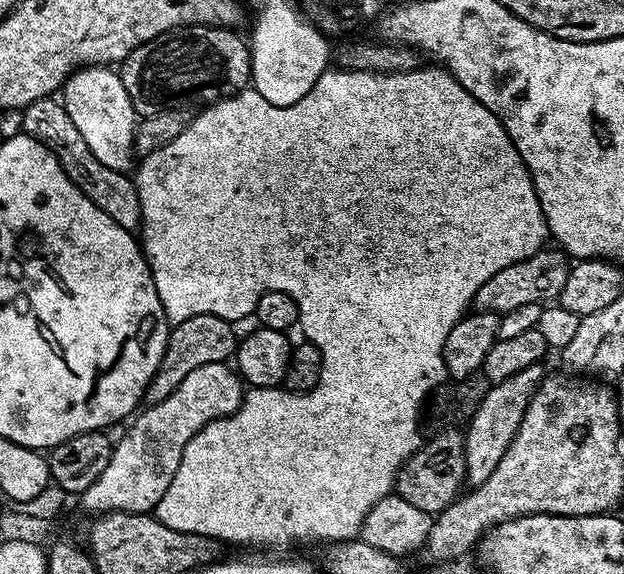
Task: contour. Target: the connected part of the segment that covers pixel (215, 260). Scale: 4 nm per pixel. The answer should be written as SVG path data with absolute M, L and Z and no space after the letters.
M336 66L318 77L314 82L314 86L310 86L310 94L298 98L298 102L294 102L290 106L274 106L270 102L266 102L266 98L262 98L262 94L258 94L255 90L238 92L234 96L228 96L224 100L217 100L215 104L209 104L203 110L197 111L193 115L191 122L186 126L186 130L182 130L182 134L178 134L178 138L174 138L174 142L162 146L159 152L152 152L139 161L138 167L134 172L134 179L138 190L138 198L140 199L140 228L142 233L144 232L144 236L142 235L142 247L145 256L148 258L148 265L152 267L154 286L158 290L158 298L162 302L162 310L168 316L169 325L181 324L186 322L186 318L194 318L198 314L214 314L223 320L239 322L243 316L251 317L253 315L256 299L264 292L282 290L286 294L290 294L290 298L294 298L294 302L298 306L302 329L304 328L303 339L320 349L324 359L324 369L320 375L320 383L312 391L289 392L283 386L274 388L249 387L245 391L244 401L241 402L238 410L234 410L234 414L223 416L214 422L210 422L202 430L198 430L198 434L194 434L194 438L190 438L186 442L186 446L182 450L182 458L180 459L178 470L174 474L166 494L160 499L158 506L154 510L156 519L162 521L166 526L170 526L179 532L193 532L199 536L211 536L212 539L221 542L229 540L232 544L284 544L287 540L343 542L359 537L361 535L360 527L363 524L365 527L366 521L371 517L373 506L383 496L387 496L393 491L392 483L396 480L396 471L399 470L400 463L412 451L413 455L421 447L422 439L420 440L420 432L416 429L416 415L420 412L420 403L424 399L425 403L429 399L430 394L435 393L436 389L445 383L444 343L446 342L446 334L450 334L450 330L458 323L461 316L469 311L470 305L476 299L478 286L482 286L482 282L486 282L486 278L492 277L493 274L498 274L498 270L506 270L506 266L510 266L514 262L522 262L522 258L530 258L530 254L534 254L539 248L545 247L550 233L546 218L542 214L542 206L538 202L538 194L534 190L534 182L530 178L530 174L514 146L514 142L506 134L500 119L494 114L490 114L490 110L486 110L486 106L482 106L482 102L478 98L471 96L447 70L441 70L439 67L437 67L438 69L422 68L411 72L363 72L362 70L348 70Z

